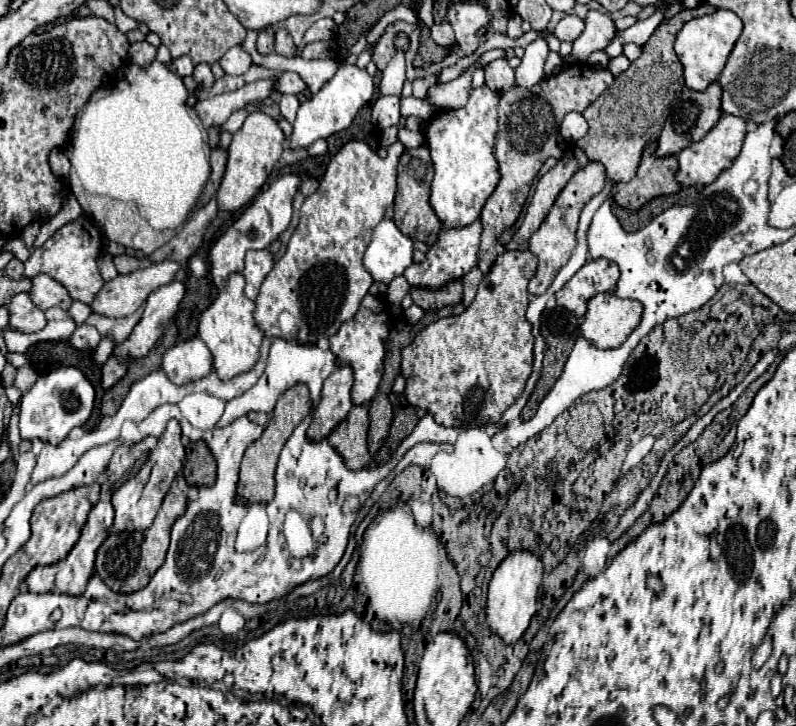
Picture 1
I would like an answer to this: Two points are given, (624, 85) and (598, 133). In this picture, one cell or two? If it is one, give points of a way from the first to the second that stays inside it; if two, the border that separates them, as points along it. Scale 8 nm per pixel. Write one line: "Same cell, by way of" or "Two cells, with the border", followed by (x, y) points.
Same cell, by way of (622, 115)

